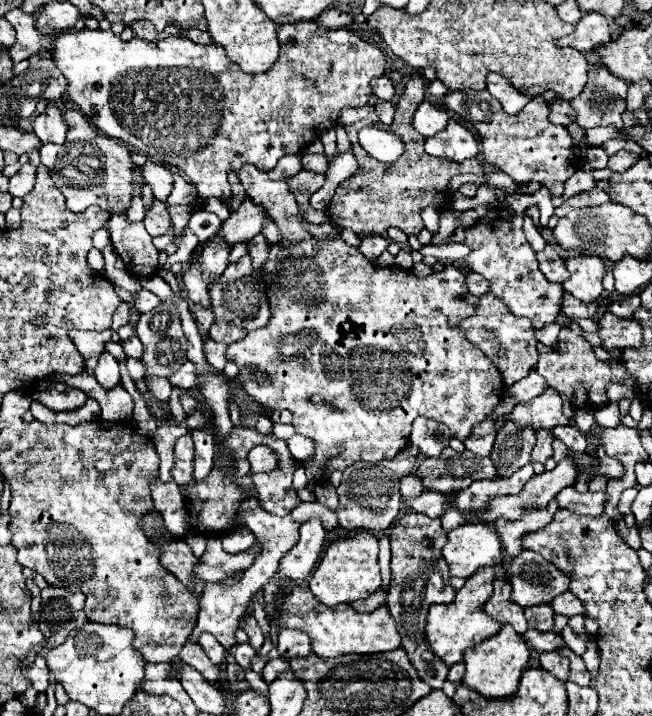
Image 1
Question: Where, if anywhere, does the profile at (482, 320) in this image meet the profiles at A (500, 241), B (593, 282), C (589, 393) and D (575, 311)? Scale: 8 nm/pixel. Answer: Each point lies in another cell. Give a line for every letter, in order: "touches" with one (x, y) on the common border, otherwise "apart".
A: touches (511, 311)
B: apart
C: touches (538, 355)
D: apart

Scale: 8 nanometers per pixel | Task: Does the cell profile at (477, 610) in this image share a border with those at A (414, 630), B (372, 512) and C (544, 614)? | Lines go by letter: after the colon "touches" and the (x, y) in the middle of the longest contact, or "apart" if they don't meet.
A: touches (426, 625)
B: apart
C: apart

